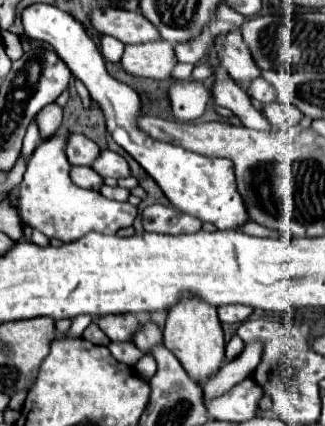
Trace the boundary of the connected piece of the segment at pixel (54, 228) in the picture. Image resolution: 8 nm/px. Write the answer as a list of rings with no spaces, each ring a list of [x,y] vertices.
[[[55,135],[43,141],[27,163],[25,177],[19,185],[19,213],[25,223],[33,229],[45,233],[49,239],[55,237],[63,243],[77,241],[85,233],[97,231],[105,235],[115,235],[123,227],[131,227],[137,217],[137,207],[131,203],[105,199],[97,191],[87,191],[75,187],[69,179],[69,163],[63,153],[67,135]]]

